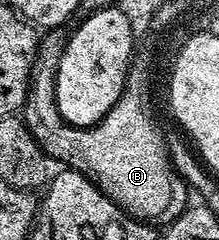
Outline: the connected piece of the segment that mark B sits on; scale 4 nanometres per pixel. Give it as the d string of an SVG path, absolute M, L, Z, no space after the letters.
M63 25L49 28L39 38L38 52L34 54L34 63L30 67L30 85L26 92L26 101L20 112L22 122L30 130L30 135L42 148L42 152L55 164L62 163L58 165L72 171L79 171L81 175L91 179L121 211L125 211L133 219L143 221L177 219L183 211L187 210L188 186L185 180L178 175L170 159L167 136L163 133L156 133L154 127L150 127L150 119L146 119L146 75L138 75L136 86L130 91L123 91L121 99L116 101L113 109L93 127L73 127L58 112L58 94L54 92L54 84L58 81L58 63L64 57L71 34L71 28Z

